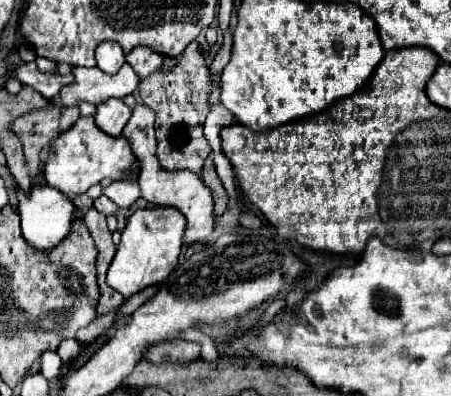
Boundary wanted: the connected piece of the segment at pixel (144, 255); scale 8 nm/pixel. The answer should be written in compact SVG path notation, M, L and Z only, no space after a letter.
M146 207L134 211L122 231L122 241L108 269L106 283L128 299L134 293L164 281L178 265L184 229L186 219L176 207Z

